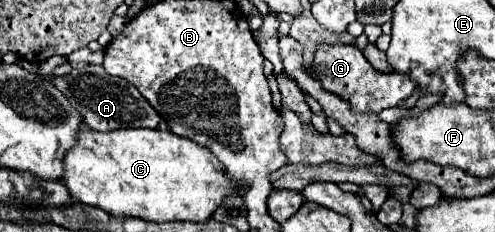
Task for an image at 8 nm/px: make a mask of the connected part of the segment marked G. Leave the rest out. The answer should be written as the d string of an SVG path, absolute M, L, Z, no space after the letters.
M320 44L314 52L314 62L310 66L310 76L322 82L322 88L344 98L350 102L352 112L382 112L392 106L400 106L402 100L406 100L416 84L410 80L410 76L400 72L382 74L372 68L370 62L366 62L364 54L354 44Z

